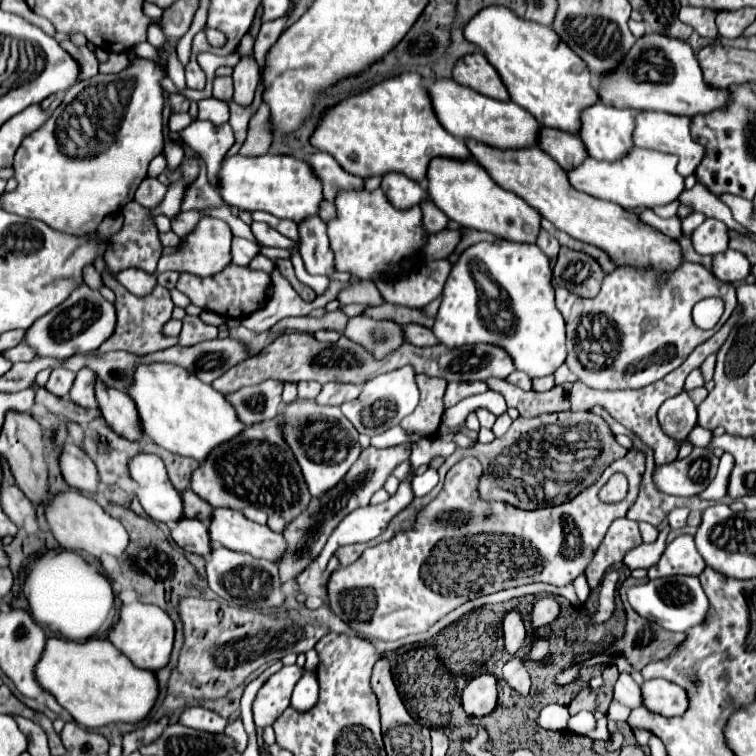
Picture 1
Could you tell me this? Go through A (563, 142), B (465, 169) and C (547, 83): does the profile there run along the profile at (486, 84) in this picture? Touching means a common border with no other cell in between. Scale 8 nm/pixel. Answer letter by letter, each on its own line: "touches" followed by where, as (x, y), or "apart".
A: apart
B: apart
C: touches (495, 71)

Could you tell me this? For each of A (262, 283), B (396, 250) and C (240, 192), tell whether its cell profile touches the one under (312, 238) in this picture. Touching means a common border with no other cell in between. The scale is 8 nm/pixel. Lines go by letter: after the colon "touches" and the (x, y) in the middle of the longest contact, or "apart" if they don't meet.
A: apart
B: touches (330, 247)
C: touches (308, 217)

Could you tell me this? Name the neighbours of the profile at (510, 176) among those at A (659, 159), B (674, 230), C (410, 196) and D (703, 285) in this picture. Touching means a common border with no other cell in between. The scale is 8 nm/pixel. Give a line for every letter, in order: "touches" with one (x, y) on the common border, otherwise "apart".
A: touches (592, 195)
B: touches (667, 235)
C: apart
D: touches (641, 268)

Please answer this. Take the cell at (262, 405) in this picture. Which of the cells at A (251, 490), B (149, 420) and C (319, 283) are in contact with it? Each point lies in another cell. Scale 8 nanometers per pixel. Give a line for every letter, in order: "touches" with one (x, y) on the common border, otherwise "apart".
A: touches (262, 421)
B: touches (234, 410)
C: apart

